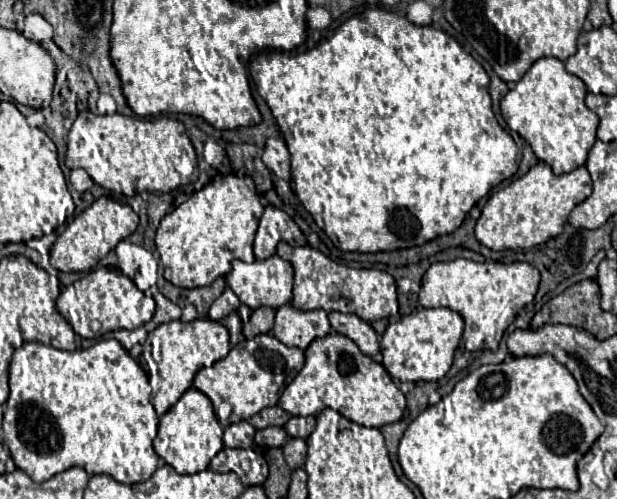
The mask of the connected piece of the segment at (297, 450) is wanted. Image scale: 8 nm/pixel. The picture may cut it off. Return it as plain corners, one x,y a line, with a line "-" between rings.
289,438
287,444
283,446
283,454
285,454
285,460
287,460
291,470
301,468
305,464
305,458
307,458
305,440
303,438

